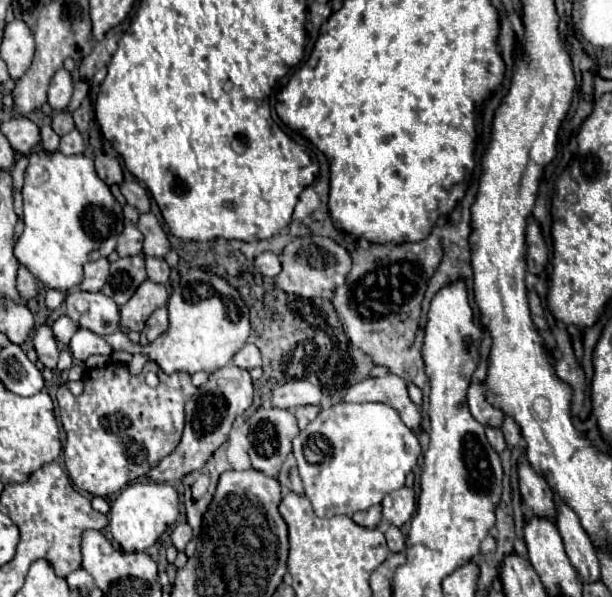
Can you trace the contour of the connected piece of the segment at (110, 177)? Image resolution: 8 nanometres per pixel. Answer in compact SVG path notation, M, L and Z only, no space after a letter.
M99 154L99 156L95 158L95 170L97 170L97 176L99 176L107 186L113 186L113 184L121 184L121 182L123 182L123 170L121 170L119 162L117 162L113 156Z

